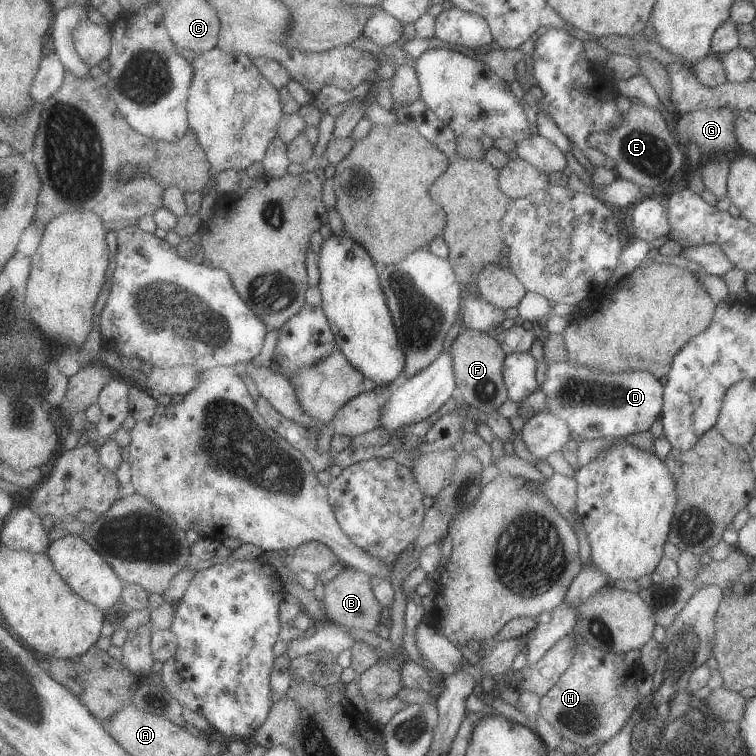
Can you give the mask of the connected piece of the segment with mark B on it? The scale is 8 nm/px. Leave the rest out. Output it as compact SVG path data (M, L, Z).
M343 567L337 576L325 584L325 595L322 601L328 616L328 622L337 623L347 630L352 628L373 632L379 624L379 602L372 593L372 585L368 574L351 567Z

